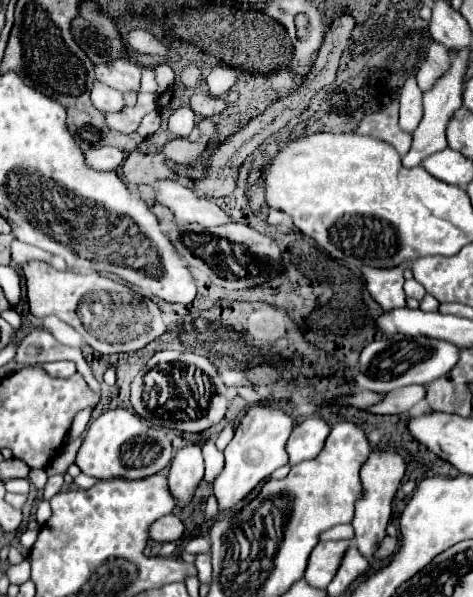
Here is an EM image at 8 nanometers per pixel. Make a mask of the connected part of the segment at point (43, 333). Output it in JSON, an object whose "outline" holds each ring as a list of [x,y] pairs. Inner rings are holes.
{"outline":[[[34,328],[18,346],[16,352],[16,360],[18,362],[28,362],[28,364],[36,364],[36,362],[54,362],[54,360],[72,360],[78,366],[78,372],[82,372],[82,376],[86,376],[90,388],[95,392],[100,391],[100,384],[94,380],[90,366],[86,364],[80,348],[72,348],[72,346],[64,346],[60,344],[48,330],[44,328]]]}

